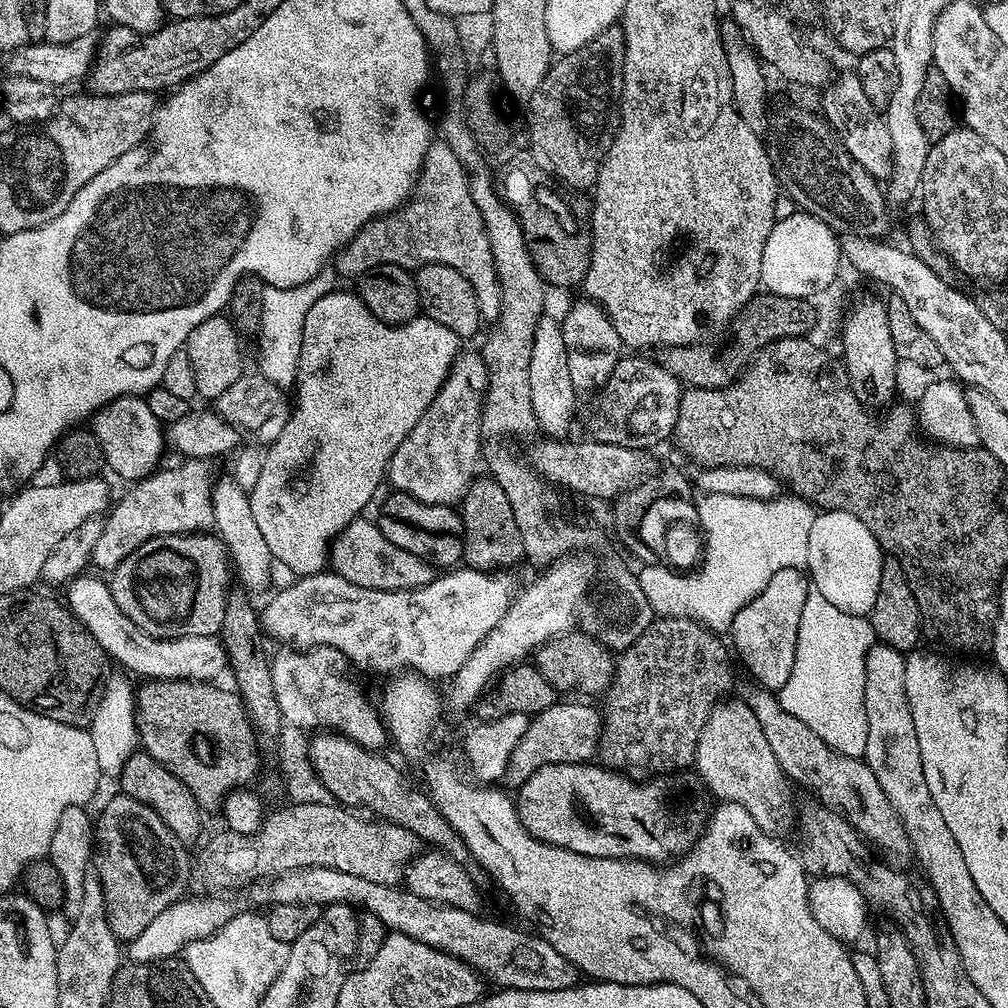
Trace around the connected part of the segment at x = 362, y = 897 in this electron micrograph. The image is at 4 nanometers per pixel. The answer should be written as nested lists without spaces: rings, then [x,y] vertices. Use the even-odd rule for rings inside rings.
[[[300,868],[261,883],[260,900],[264,906],[273,904],[350,904],[369,916],[376,916],[385,929],[401,932],[431,948],[442,950],[469,964],[485,981],[496,983],[497,989],[517,988],[531,992],[553,992],[574,988],[581,983],[582,973],[571,964],[543,935],[527,936],[516,928],[483,920],[476,912],[435,904],[418,898],[407,887],[392,887],[368,882],[354,874],[334,868]]]

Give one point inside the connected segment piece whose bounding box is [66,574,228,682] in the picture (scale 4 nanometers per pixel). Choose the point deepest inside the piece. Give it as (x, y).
(90, 601)

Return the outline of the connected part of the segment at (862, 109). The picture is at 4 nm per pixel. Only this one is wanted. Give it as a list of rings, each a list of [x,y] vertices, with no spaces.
[[[848,72],[841,76],[839,82],[833,81],[822,95],[823,117],[835,131],[844,130],[847,137],[843,137],[842,142],[847,146],[851,157],[876,179],[889,178],[892,172],[893,147],[888,123],[866,98],[861,80],[854,72]]]

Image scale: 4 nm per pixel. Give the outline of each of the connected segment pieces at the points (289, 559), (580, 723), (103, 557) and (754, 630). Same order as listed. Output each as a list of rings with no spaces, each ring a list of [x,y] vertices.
[[[333,290],[322,298],[318,298],[318,302],[314,302],[314,306],[310,306],[310,310],[306,314],[306,322],[302,326],[302,350],[296,363],[294,385],[296,409],[291,409],[282,434],[278,434],[278,438],[273,444],[267,445],[262,462],[262,474],[259,475],[258,483],[254,485],[254,490],[249,495],[254,519],[258,522],[259,530],[262,530],[272,559],[286,563],[297,577],[313,576],[315,572],[325,571],[326,565],[329,563],[329,547],[332,541],[352,520],[359,517],[364,512],[363,508],[371,502],[372,495],[376,492],[376,483],[385,479],[389,458],[398,450],[400,443],[408,437],[410,430],[414,430],[418,418],[422,418],[422,414],[426,414],[430,402],[434,402],[438,390],[444,385],[444,380],[448,377],[448,372],[461,351],[461,337],[456,336],[454,330],[446,330],[446,326],[434,322],[428,316],[421,314],[408,324],[384,324],[378,318],[374,318],[374,314],[370,314],[370,310],[363,304],[355,291],[340,291]]]
[[[551,704],[546,710],[531,717],[526,734],[514,746],[510,762],[504,771],[503,783],[509,789],[519,790],[542,766],[551,764],[583,764],[597,755],[600,746],[602,716],[588,704]]]
[[[185,459],[184,464],[177,468],[157,470],[150,476],[135,481],[132,488],[120,501],[111,505],[110,511],[104,520],[102,534],[98,534],[98,542],[94,542],[91,563],[100,568],[111,570],[126,559],[131,552],[138,550],[145,540],[153,540],[156,536],[182,536],[193,532],[204,532],[213,527],[212,519],[212,490],[213,481],[208,481],[208,472],[205,461]]]
[[[787,567],[778,570],[770,582],[767,583],[764,600],[755,597],[742,608],[732,619],[730,637],[732,646],[736,650],[749,672],[757,679],[756,682],[767,691],[778,692],[789,681],[790,672],[794,666],[794,652],[797,650],[798,623],[801,622],[802,609],[806,602],[806,594],[812,587],[807,573],[803,569]]]

